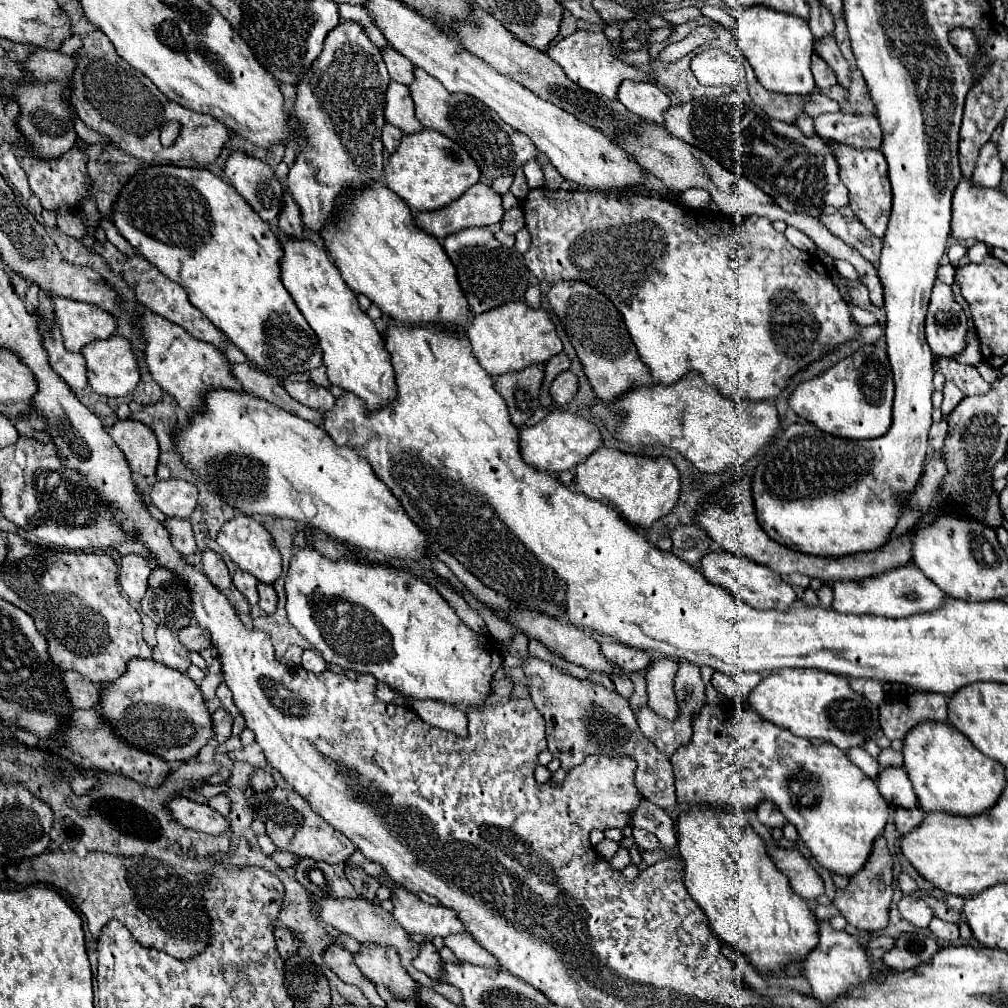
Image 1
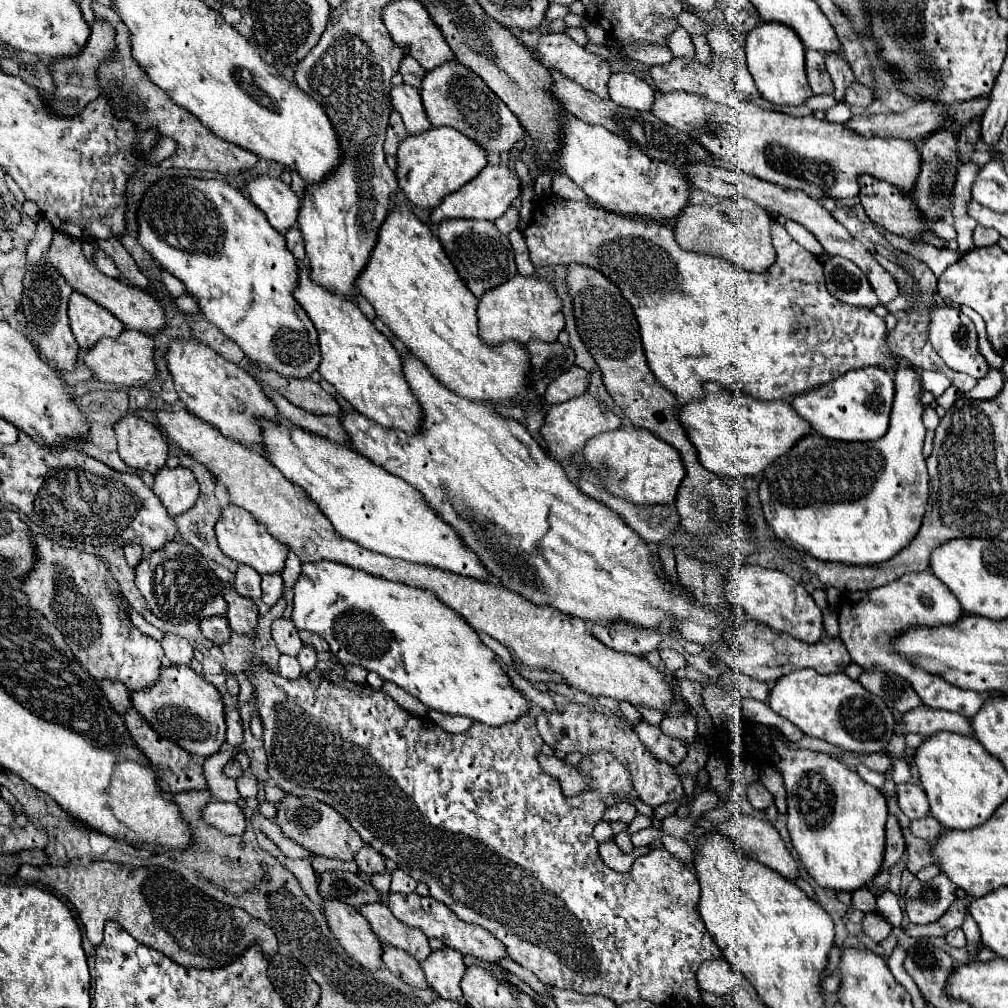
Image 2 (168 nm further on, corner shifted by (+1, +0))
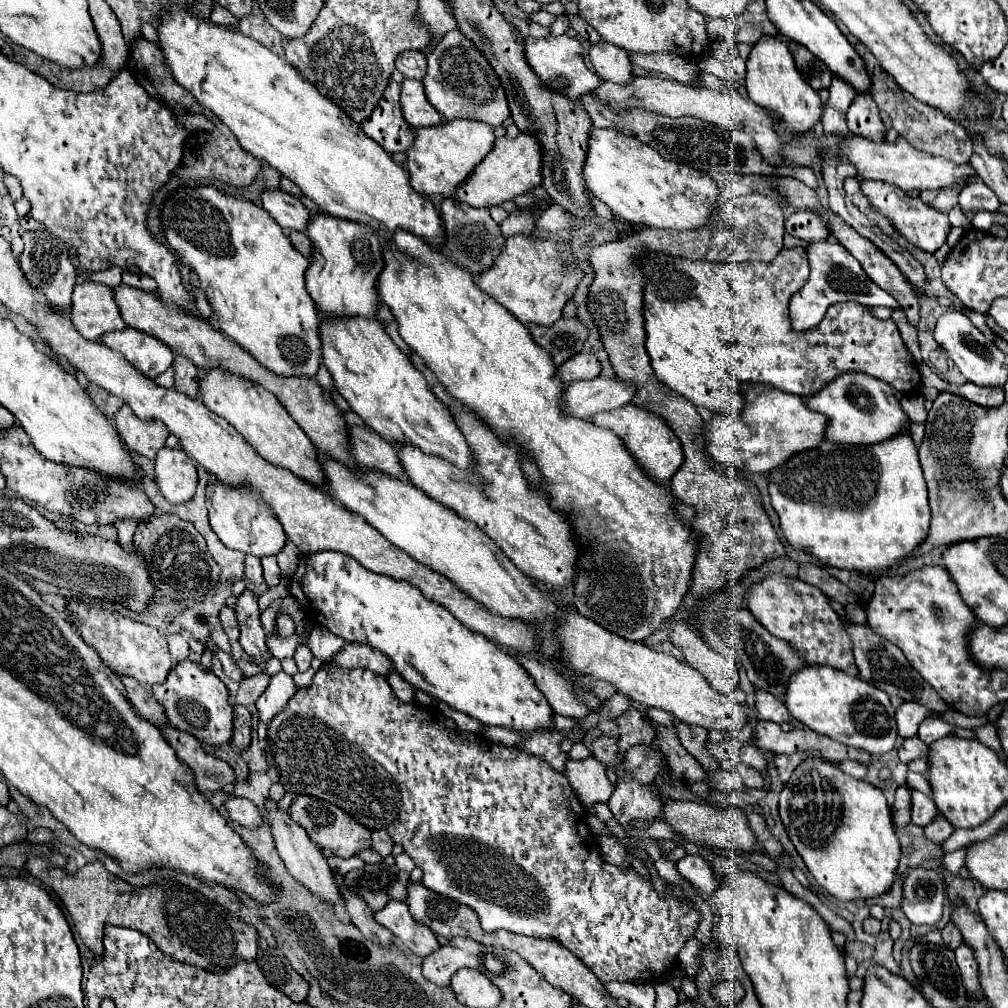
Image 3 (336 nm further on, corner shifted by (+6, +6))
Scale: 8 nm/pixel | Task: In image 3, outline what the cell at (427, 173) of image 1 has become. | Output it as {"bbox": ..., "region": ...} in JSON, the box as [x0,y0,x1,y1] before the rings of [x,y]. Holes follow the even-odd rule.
{"bbox":[406,119,496,197],"region":[[[454,119],[436,127],[420,127],[416,129],[414,137],[416,139],[412,147],[406,151],[410,185],[422,195],[444,197],[452,197],[458,187],[470,179],[470,173],[474,173],[476,165],[480,165],[480,161],[492,151],[496,141],[492,125],[484,125],[482,121],[472,119]]]}

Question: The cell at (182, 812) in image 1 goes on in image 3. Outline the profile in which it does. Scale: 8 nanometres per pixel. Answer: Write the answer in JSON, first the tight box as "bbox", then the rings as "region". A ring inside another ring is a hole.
{"bbox":[226,797,264,829],"region":[[[234,797],[234,799],[230,799],[230,801],[226,803],[226,809],[228,809],[230,817],[232,817],[236,823],[244,825],[244,827],[256,829],[260,823],[264,823],[262,813],[260,813],[258,807],[256,807],[252,801],[248,801],[248,799]]]}

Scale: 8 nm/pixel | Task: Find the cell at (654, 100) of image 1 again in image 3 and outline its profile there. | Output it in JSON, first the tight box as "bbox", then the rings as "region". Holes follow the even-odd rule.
{"bbox":[590,41,632,85],"region":[[[608,41],[592,43],[590,61],[604,81],[626,85],[632,79],[632,63],[628,59],[628,51],[620,49],[618,45],[612,45]]]}

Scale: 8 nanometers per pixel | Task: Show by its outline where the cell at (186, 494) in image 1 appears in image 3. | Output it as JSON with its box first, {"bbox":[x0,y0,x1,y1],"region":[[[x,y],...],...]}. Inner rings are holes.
{"bbox":[156,447,196,503],"region":[[[162,447],[156,455],[156,483],[170,503],[186,503],[196,491],[196,465],[182,449]]]}

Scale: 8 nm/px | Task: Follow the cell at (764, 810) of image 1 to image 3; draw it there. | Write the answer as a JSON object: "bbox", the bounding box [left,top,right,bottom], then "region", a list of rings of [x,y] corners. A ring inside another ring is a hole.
{"bbox":[736,761,764,789],"region":[[[738,761],[738,763],[736,763],[736,771],[738,771],[738,773],[740,773],[740,777],[744,779],[746,787],[750,787],[750,789],[760,789],[760,787],[764,785],[762,775],[760,775],[756,769],[752,769],[750,765],[746,765],[746,763]]]}

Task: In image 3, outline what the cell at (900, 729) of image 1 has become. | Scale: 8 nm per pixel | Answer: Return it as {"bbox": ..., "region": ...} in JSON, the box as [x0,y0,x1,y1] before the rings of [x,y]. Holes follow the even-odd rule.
{"bbox":[976,723,1002,753],"region":[[[986,723],[986,725],[978,727],[976,729],[976,735],[978,735],[978,741],[980,743],[984,743],[990,749],[994,749],[996,753],[1002,753],[1002,745],[1000,745],[1000,739],[998,739],[996,725],[994,723]]]}

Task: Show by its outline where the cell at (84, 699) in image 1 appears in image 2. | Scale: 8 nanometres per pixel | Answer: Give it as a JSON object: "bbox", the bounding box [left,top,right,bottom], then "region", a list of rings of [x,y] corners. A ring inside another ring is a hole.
{"bbox":[95,679,131,713],"region":[[[101,679],[101,681],[95,681],[99,685],[99,689],[103,691],[105,699],[109,701],[109,705],[117,711],[117,713],[123,713],[127,709],[131,709],[131,699],[129,699],[129,689],[125,689],[123,683],[117,683],[117,681],[109,681],[109,679]]]}

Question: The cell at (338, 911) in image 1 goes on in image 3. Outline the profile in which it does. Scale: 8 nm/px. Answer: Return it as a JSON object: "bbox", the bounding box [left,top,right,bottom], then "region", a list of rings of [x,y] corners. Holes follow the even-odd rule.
{"bbox":[374,901,440,957],"region":[[[390,901],[382,911],[374,913],[374,919],[390,929],[402,941],[402,945],[414,951],[418,957],[426,957],[440,947],[436,935],[420,921],[414,921],[404,901]]]}

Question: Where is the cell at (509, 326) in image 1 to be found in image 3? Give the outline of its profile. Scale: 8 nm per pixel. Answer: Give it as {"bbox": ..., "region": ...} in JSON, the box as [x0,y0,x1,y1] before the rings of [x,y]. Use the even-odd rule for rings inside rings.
{"bbox":[478,235,584,325],"region":[[[512,235],[488,271],[478,279],[478,287],[504,305],[520,323],[552,325],[562,317],[562,309],[576,293],[584,271],[578,267],[570,243],[538,239],[532,235]]]}

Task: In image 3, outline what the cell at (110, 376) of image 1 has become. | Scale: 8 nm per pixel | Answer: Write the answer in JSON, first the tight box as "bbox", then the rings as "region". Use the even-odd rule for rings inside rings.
{"bbox":[100,327,174,379],"region":[[[126,327],[122,331],[110,331],[100,337],[100,341],[110,349],[122,353],[142,375],[150,379],[156,379],[174,361],[174,353],[168,345],[132,327]]]}

